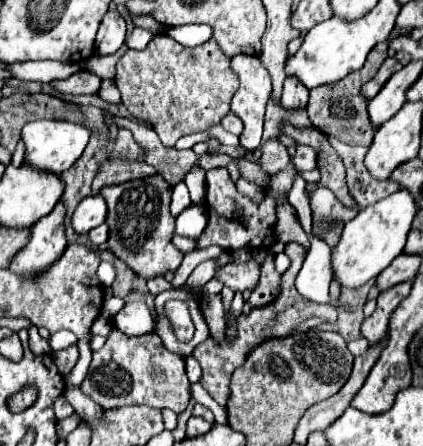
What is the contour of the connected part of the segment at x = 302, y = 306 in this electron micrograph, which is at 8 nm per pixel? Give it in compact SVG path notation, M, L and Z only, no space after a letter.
M286 245L284 253L290 257L290 267L288 271L282 275L282 293L278 293L278 301L270 301L270 305L264 305L262 309L250 309L250 313L240 313L238 319L236 319L236 335L230 337L230 335L224 335L222 341L214 339L212 335L208 335L208 339L200 345L196 345L194 349L194 359L200 363L202 367L202 379L200 379L200 385L212 395L212 399L218 403L218 405L226 405L226 395L230 395L230 389L228 389L228 383L230 383L230 375L234 373L236 367L240 367L248 353L260 345L264 339L268 337L286 337L290 333L296 331L296 327L312 317L320 317L328 323L334 323L338 313L332 305L318 305L318 303L312 303L308 299L304 299L296 287L294 287L294 279L296 279L296 273L300 271L300 265L304 263L304 257L308 253L306 247L302 245Z

